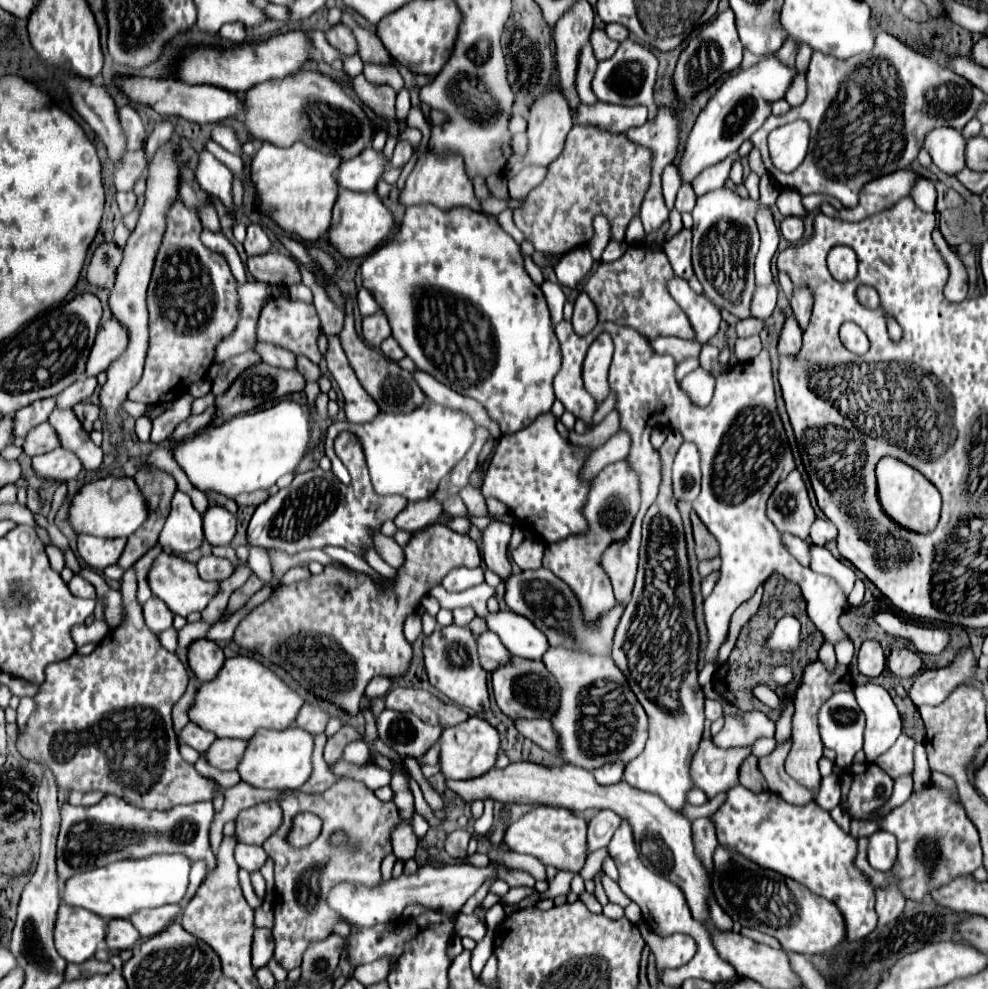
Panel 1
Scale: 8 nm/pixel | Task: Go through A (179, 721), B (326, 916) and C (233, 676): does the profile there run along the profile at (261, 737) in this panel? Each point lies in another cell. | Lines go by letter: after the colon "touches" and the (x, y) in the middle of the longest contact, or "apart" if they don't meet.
A: apart
B: touches (290, 790)
C: touches (268, 728)

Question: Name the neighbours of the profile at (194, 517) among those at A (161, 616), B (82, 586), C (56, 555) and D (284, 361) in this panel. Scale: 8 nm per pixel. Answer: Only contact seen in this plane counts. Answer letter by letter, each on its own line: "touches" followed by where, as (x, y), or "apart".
A: apart
B: apart
C: apart
D: apart

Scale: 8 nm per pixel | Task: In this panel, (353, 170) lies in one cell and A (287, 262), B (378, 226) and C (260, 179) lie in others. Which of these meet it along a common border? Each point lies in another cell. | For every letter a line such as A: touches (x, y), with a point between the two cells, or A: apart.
A: apart
B: touches (356, 191)
C: touches (335, 174)

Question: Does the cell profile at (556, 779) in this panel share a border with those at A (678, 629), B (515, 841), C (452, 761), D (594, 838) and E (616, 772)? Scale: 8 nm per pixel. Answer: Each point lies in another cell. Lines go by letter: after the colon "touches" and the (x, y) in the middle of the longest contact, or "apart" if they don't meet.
A: touches (651, 793)
B: touches (559, 807)
C: touches (471, 778)
D: touches (610, 810)
E: touches (603, 783)

